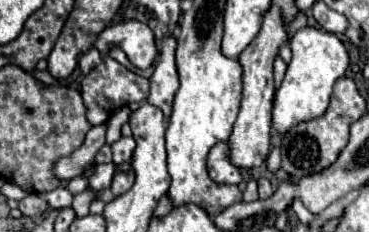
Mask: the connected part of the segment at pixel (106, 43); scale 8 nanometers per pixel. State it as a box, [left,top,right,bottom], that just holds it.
[95,20,157,68]

